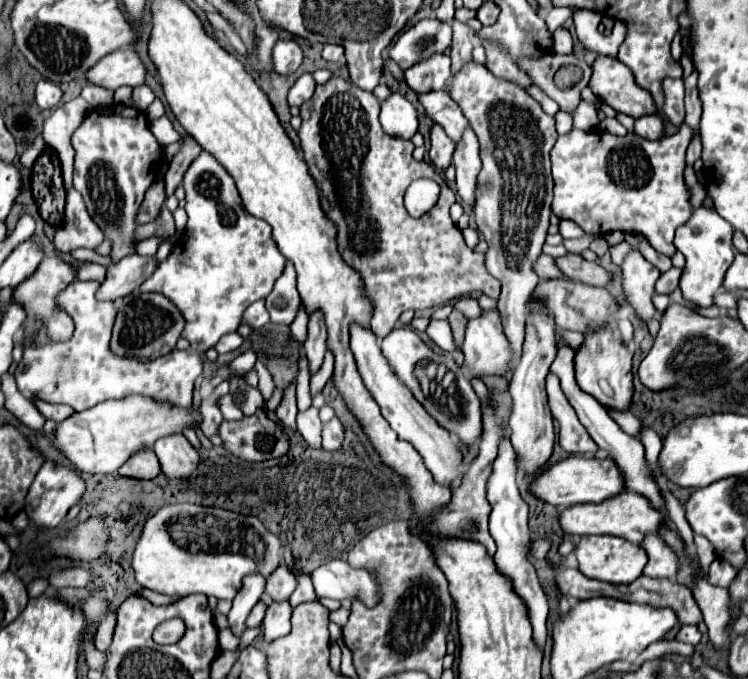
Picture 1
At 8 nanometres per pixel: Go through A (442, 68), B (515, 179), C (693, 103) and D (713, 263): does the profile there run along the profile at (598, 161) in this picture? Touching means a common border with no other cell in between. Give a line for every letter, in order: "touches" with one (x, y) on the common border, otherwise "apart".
A: apart
B: touches (552, 189)
C: touches (690, 126)
D: touches (676, 228)

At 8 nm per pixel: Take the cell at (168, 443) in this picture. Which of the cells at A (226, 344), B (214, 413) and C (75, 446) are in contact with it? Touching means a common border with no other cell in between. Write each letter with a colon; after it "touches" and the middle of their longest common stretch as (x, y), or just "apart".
A: apart
B: apart
C: touches (165, 435)

